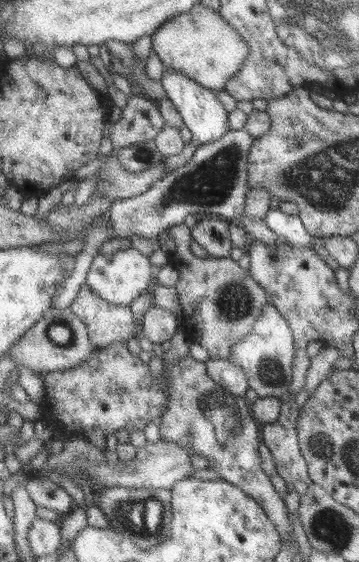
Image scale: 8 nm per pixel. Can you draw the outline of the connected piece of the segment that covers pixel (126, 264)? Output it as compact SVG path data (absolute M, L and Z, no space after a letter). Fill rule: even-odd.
M132 247L126 250L117 250L114 254L104 256L100 253L94 256L89 271L87 272L86 283L91 291L106 300L108 304L116 306L129 306L130 303L138 299L138 296L146 290L150 284L150 260L140 251Z

